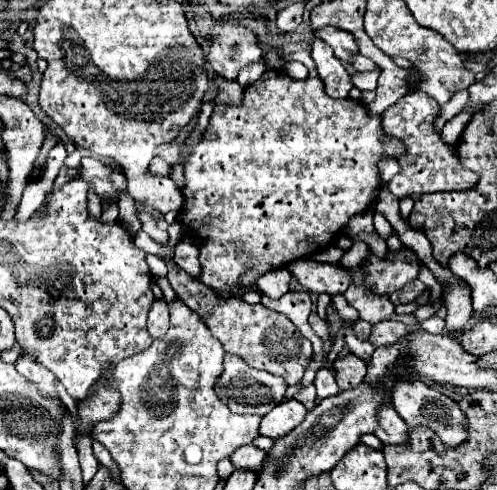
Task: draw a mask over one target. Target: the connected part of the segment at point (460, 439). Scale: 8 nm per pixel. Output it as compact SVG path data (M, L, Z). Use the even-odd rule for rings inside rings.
M396 381L392 387L388 387L388 391L390 391L392 407L410 427L418 427L418 425L430 427L444 441L444 445L450 445L450 447L464 443L464 439L468 437L468 431L464 429L466 419L458 407L458 403L452 401L450 397L434 391L426 383L422 383L422 381Z

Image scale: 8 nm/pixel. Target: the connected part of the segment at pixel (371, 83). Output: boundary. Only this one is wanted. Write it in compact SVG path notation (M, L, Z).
M374 69L374 71L366 71L366 73L354 73L350 77L352 85L358 87L360 91L374 91L376 89L376 81L378 81L378 75L380 75L380 69Z

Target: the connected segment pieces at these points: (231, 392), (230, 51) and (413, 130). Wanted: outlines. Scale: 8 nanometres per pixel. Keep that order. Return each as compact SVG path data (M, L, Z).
M236 355L224 357L224 373L216 383L218 397L230 407L232 413L240 413L240 415L246 415L246 413L248 415L266 415L266 413L270 413L274 409L274 405L284 401L286 389L288 389L288 383L284 383L284 379L270 375L266 371L252 369Z
M214 23L214 41L206 55L210 67L228 81L236 81L244 65L262 59L262 49L256 35L238 25Z
M412 91L400 103L394 103L388 107L388 111L382 113L382 127L386 135L392 135L404 143L406 151L396 159L400 163L400 173L394 175L388 183L388 189L396 197L406 197L406 195L424 195L424 193L436 193L440 189L446 191L466 191L472 185L478 183L480 175L476 175L470 169L464 169L460 163L460 155L456 151L456 145L446 145L444 139L436 133L434 119L438 117L440 105L432 103L424 91Z

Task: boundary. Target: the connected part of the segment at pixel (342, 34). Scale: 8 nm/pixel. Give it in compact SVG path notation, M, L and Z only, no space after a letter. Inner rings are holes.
M322 27L322 29L314 29L314 35L318 39L322 39L324 43L328 43L334 51L334 55L342 61L342 63L350 63L352 55L358 53L356 47L356 39L352 33L336 29L336 27Z

